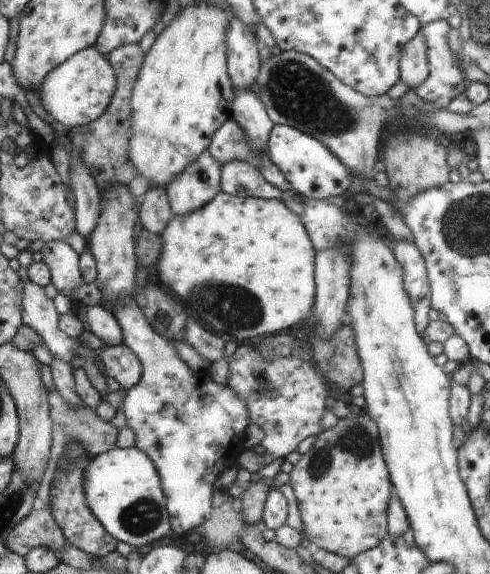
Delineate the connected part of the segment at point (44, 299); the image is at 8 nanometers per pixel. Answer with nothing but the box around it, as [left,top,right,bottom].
[22,281,81,367]

